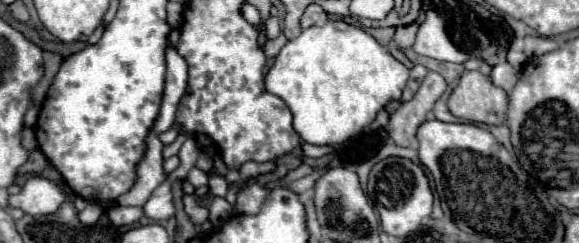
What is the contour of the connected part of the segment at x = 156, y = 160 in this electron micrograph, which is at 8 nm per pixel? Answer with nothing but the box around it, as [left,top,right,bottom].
[119,132,167,206]

